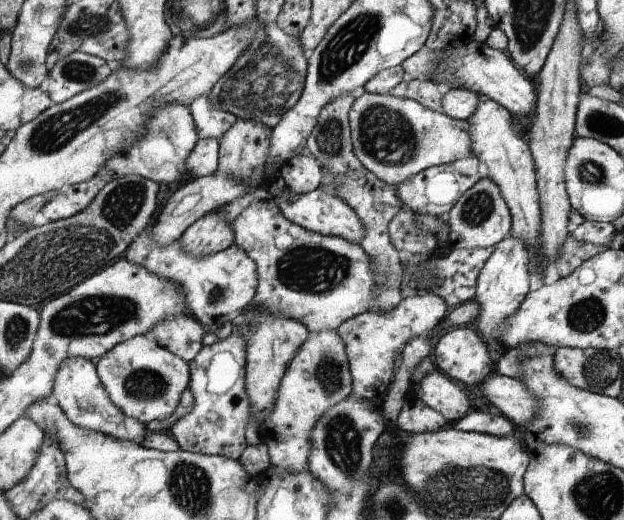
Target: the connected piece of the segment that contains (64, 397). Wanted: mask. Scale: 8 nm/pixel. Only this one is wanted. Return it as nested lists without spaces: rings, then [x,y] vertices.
[[[73,357],[73,359],[65,361],[61,365],[61,369],[57,371],[53,394],[57,397],[57,401],[65,413],[69,415],[69,419],[83,429],[93,429],[99,433],[111,435],[115,439],[123,439],[123,441],[129,439],[129,441],[139,444],[143,443],[143,439],[147,437],[149,432],[147,424],[125,415],[125,412],[121,411],[116,403],[113,403],[109,392],[105,389],[105,384],[101,381],[96,361],[85,359],[85,357]]]

